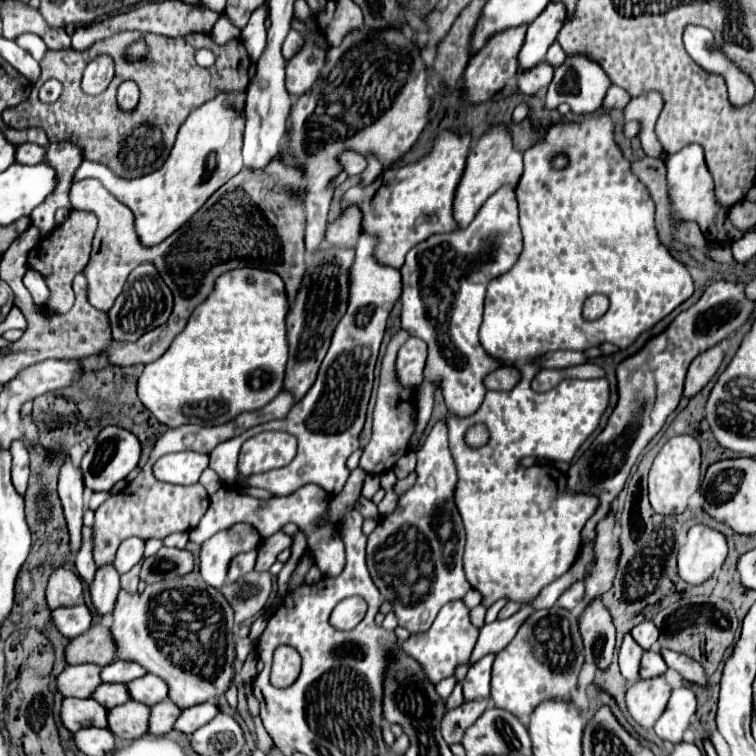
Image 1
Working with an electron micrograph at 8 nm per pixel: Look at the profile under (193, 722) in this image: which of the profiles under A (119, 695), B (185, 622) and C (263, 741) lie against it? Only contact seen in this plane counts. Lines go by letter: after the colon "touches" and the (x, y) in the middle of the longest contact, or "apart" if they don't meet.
A: apart
B: touches (199, 704)
C: apart

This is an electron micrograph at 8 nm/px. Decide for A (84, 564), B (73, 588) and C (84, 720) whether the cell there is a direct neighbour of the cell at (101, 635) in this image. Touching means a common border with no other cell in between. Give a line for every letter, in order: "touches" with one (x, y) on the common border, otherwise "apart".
A: apart
B: apart
C: apart

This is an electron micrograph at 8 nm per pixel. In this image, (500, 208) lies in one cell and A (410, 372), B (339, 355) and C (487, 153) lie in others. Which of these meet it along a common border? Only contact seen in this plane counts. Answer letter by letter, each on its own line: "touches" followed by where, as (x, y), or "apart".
A: touches (427, 353)
B: touches (402, 285)
C: touches (484, 202)

